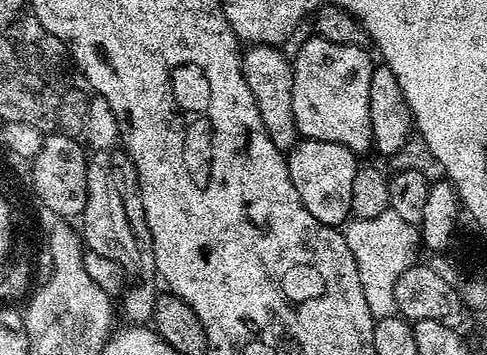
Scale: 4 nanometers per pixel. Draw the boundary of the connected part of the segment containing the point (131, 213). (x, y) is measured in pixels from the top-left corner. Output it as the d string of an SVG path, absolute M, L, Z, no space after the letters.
M93 151L89 155L86 170L86 206L82 223L82 239L87 251L97 252L118 262L125 273L132 275L133 272L134 275L141 276L141 280L132 289L129 287L123 293L122 301L124 300L124 316L128 319L125 321L129 325L147 325L156 305L158 273L156 259L152 253L150 226L146 226L136 167L128 157L127 151Z

